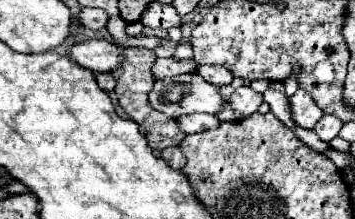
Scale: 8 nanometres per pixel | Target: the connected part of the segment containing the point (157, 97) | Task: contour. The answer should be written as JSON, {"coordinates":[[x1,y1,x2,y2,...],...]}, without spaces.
{"coordinates":[[197,72,157,80,153,92,149,92,149,102,155,110,171,118,195,112,219,114,227,104,219,92,219,86,209,84]]}

